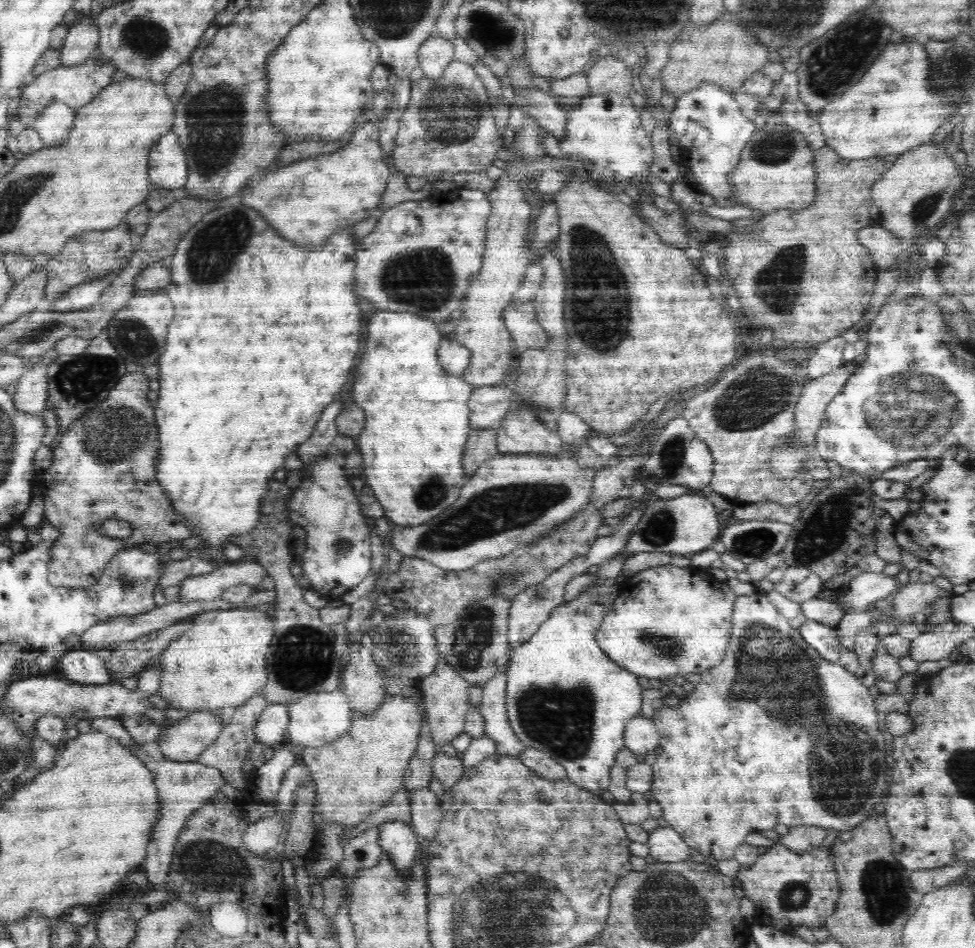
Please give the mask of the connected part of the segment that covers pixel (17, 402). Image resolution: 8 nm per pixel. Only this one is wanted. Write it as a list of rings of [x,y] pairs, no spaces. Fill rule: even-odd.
[[[33,364],[14,385],[16,392],[11,395],[14,408],[26,414],[41,414],[48,393],[47,366]]]

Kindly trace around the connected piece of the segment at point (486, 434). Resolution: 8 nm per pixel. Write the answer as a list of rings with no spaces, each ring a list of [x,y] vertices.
[[[495,427],[472,429],[461,458],[461,465],[466,478],[472,476],[484,461],[493,459],[498,454],[500,452],[497,449]]]

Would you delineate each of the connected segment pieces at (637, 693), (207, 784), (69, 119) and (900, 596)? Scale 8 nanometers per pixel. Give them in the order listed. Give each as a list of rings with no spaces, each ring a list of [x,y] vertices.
[[[597,584],[596,587],[590,586],[587,590],[574,601],[566,600],[564,604],[557,605],[557,608],[551,612],[550,617],[546,622],[542,623],[540,629],[535,632],[535,634],[528,638],[526,642],[520,642],[521,646],[518,649],[512,649],[510,652],[510,662],[507,666],[506,677],[506,700],[505,705],[507,708],[507,718],[512,728],[512,731],[516,734],[516,737],[525,744],[526,747],[534,748],[540,752],[544,752],[550,755],[558,764],[561,764],[568,772],[568,778],[584,790],[600,794],[601,796],[607,794],[608,786],[610,784],[610,772],[611,768],[615,765],[616,755],[620,750],[625,748],[625,729],[627,723],[639,716],[642,704],[642,693],[643,688],[638,683],[639,676],[625,670],[624,668],[618,666],[614,661],[608,658],[608,655],[600,649],[596,642],[596,632],[600,628],[600,624],[604,621],[604,618],[608,615],[608,612],[612,609],[612,605],[615,604],[618,596],[620,594],[620,587],[614,585],[611,587],[606,587],[604,584]]]
[[[85,718],[85,720],[88,720],[93,731],[100,731],[122,742],[122,745],[134,749],[138,759],[142,759],[144,765],[150,769],[150,774],[156,783],[156,789],[158,789],[162,810],[160,810],[160,822],[156,824],[152,842],[148,846],[148,858],[144,862],[144,872],[148,876],[150,888],[158,890],[165,883],[168,870],[171,868],[172,853],[175,852],[176,838],[179,837],[180,829],[184,828],[184,822],[195,810],[202,808],[216,797],[217,790],[226,784],[224,774],[221,774],[220,769],[204,766],[196,760],[178,762],[166,757],[156,760],[143,750],[142,744],[133,741],[117,718]]]
[[[62,102],[48,104],[31,128],[38,132],[45,147],[56,147],[70,135],[77,112]]]
[[[933,582],[903,583],[892,600],[892,615],[900,621],[914,620],[916,613],[924,612],[928,604],[948,594],[951,593],[936,587]]]

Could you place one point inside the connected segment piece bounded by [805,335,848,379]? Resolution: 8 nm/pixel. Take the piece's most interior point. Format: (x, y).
(827, 357)

